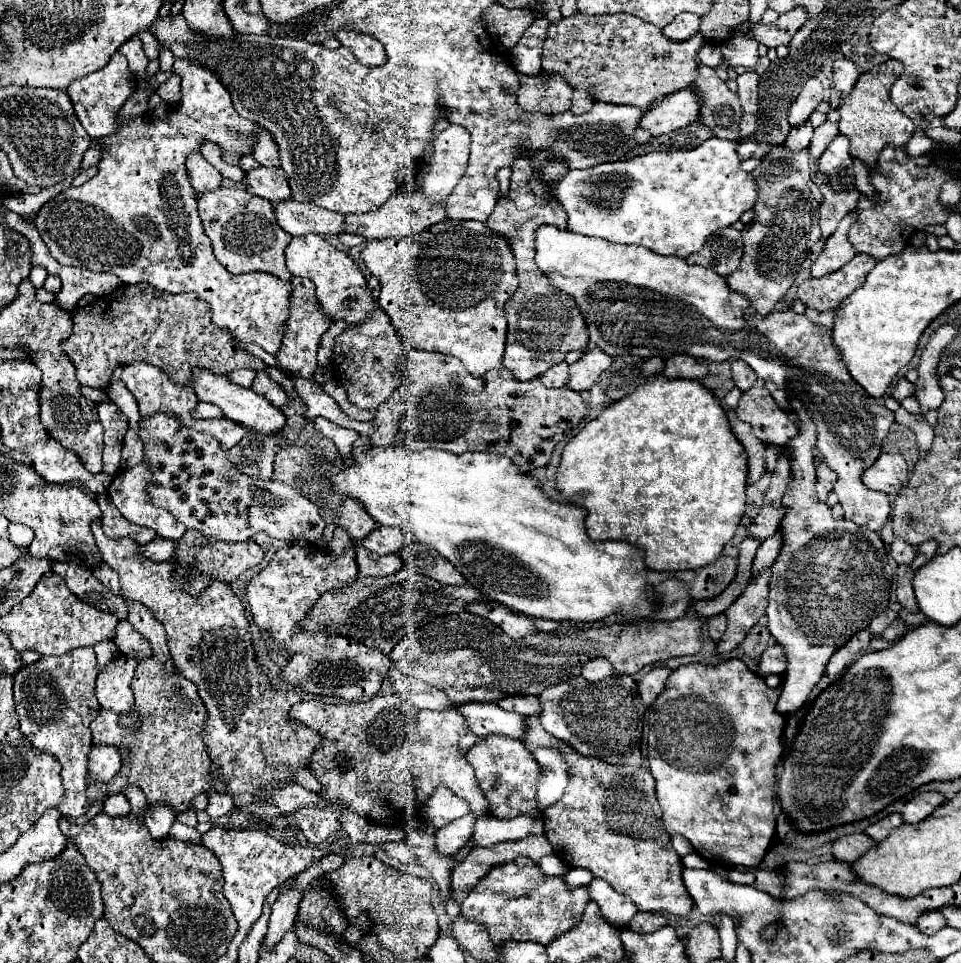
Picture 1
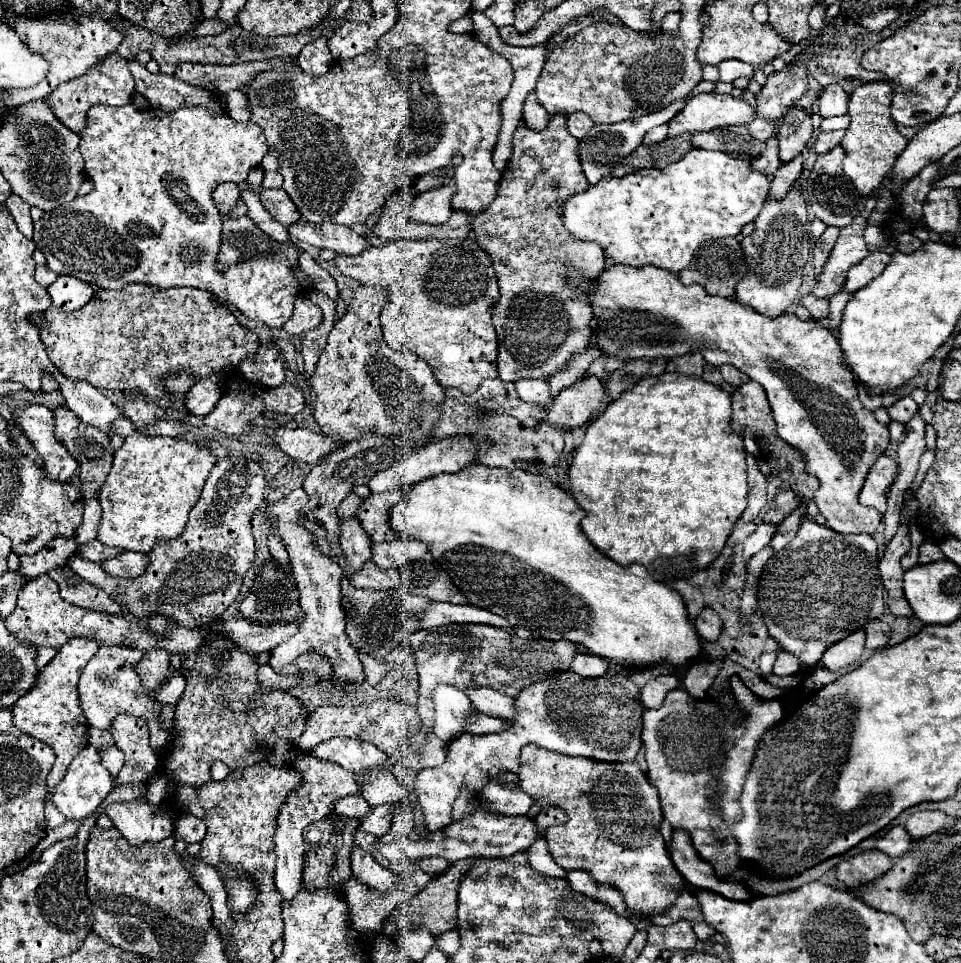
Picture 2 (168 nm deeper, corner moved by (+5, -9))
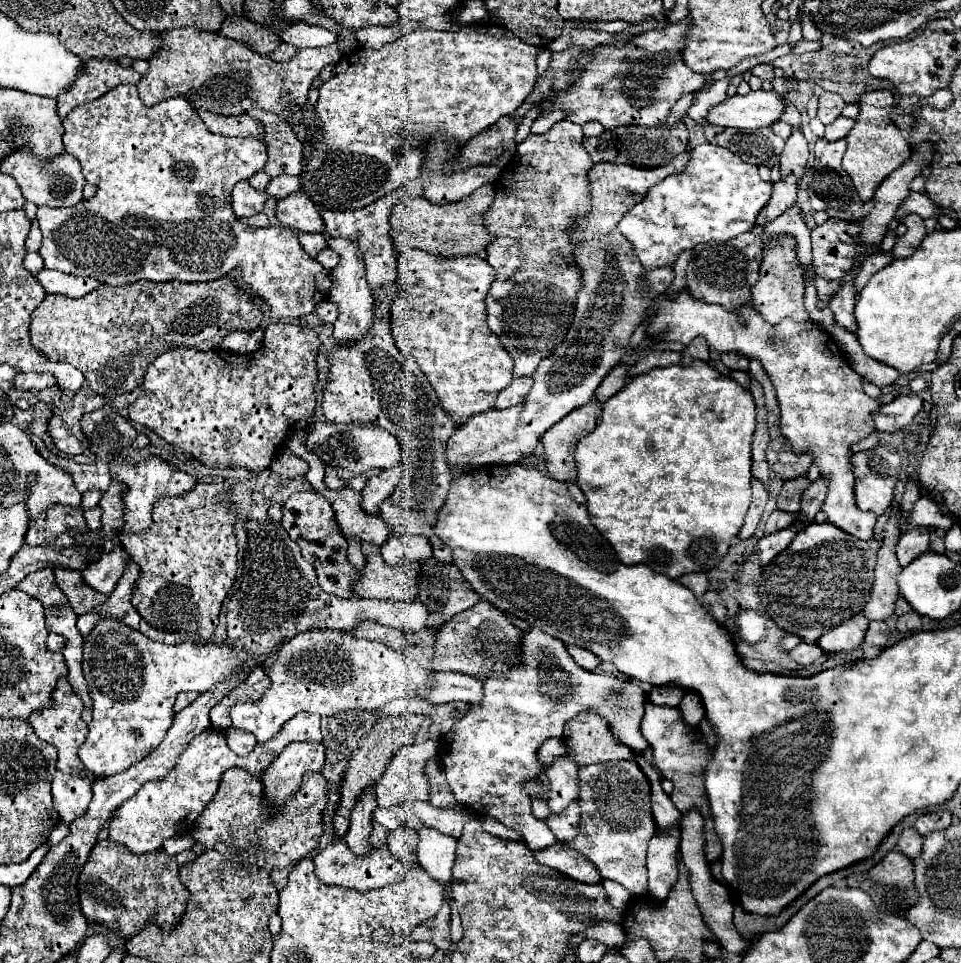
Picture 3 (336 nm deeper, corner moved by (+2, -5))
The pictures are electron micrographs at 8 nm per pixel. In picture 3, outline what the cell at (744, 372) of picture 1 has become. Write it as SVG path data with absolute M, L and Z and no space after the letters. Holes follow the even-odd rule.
M727 352L727 354L721 354L721 362L729 368L729 370L743 370L747 372L749 368L749 358L739 354L739 352Z

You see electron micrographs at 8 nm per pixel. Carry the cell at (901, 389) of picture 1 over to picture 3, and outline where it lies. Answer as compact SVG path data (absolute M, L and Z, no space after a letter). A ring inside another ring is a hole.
M899 396L889 404L881 404L879 412L873 412L875 428L881 432L897 432L907 428L917 412L923 408L923 400L919 396Z

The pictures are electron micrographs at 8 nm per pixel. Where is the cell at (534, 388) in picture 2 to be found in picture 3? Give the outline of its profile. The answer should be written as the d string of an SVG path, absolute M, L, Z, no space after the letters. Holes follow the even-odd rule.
M513 378L513 382L507 388L503 388L503 392L499 392L495 408L503 410L521 404L529 390L531 390L531 378Z

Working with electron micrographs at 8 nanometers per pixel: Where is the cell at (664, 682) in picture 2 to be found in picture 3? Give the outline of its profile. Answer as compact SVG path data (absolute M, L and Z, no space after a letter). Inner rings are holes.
M653 686L649 692L649 700L653 704L663 704L663 706L679 706L681 698L683 698L683 692L677 686L669 686L669 688Z

